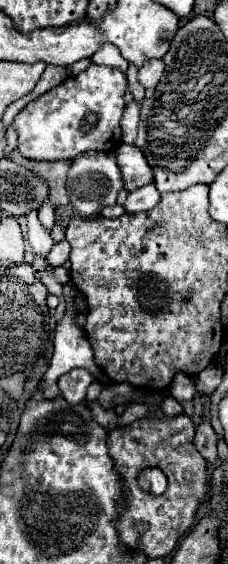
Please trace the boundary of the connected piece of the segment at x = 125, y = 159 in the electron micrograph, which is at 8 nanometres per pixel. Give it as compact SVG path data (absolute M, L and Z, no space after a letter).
M122 143L116 149L116 163L118 163L120 173L122 173L124 189L134 191L138 187L144 187L144 185L152 183L150 165L146 163L146 159L144 159L142 151L138 151L138 147Z

